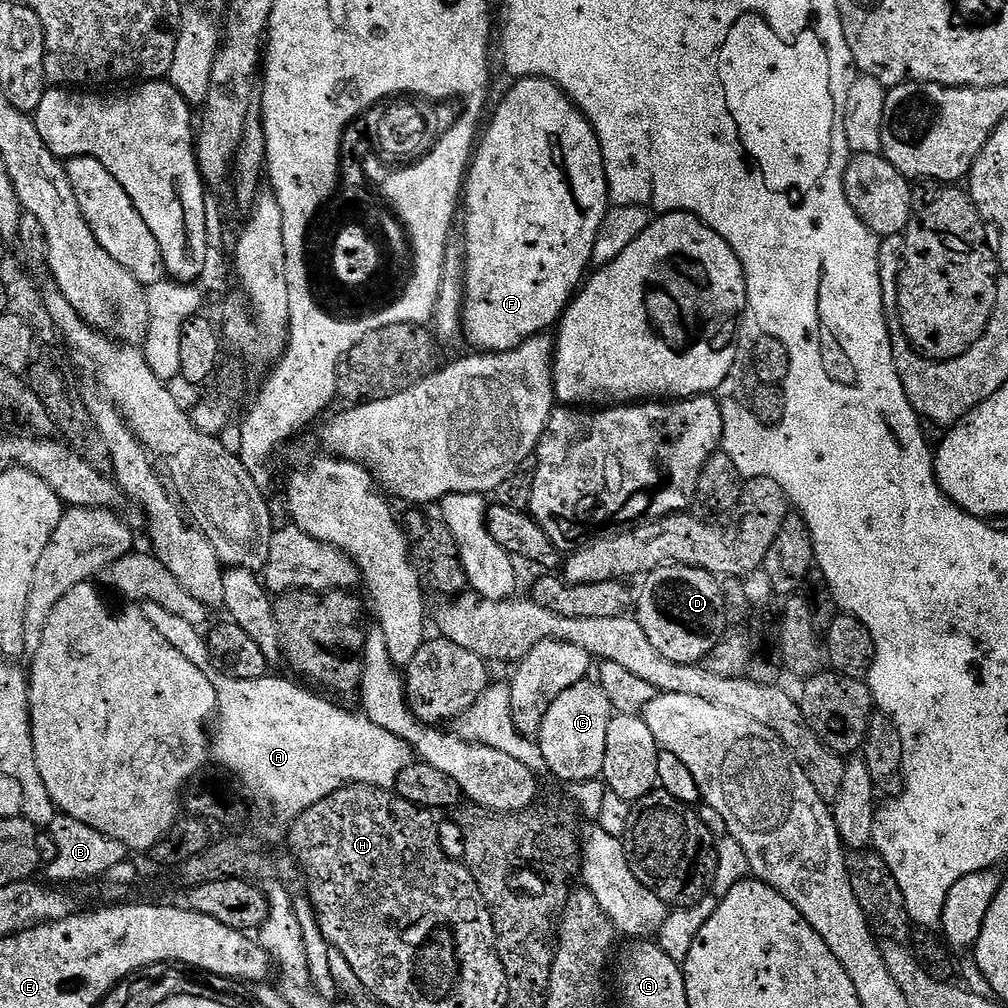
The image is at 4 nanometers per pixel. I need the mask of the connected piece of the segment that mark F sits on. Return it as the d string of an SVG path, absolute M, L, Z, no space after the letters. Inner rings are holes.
M520 78L513 84L516 85L505 94L504 101L497 106L496 113L492 116L492 125L485 132L483 129L482 135L479 137L468 167L468 175L462 193L462 224L464 220L462 237L465 248L462 332L464 336L468 335L469 342L476 347L473 349L479 350L481 353L514 350L518 345L527 342L531 336L547 333L549 331L547 328L551 324L553 327L559 321L560 317L564 315L564 309L568 307L572 297L576 295L589 271L592 264L594 242L598 238L602 218L610 207L608 179L604 169L602 150L590 121L573 104L572 99L552 80Z

